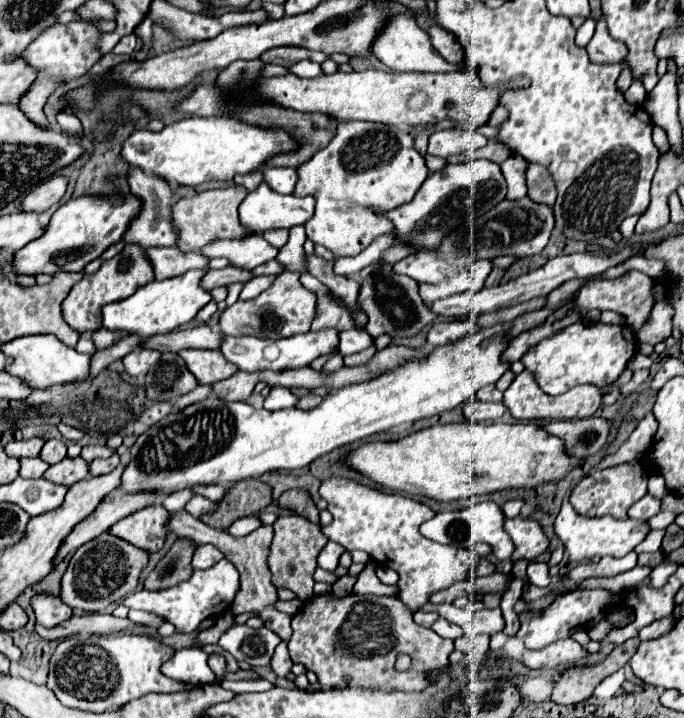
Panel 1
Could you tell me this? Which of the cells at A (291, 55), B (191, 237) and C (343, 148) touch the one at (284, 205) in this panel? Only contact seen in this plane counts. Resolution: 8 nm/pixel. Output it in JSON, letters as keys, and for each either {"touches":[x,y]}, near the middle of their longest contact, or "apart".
{"A":"apart","B":{"touches":[238,214]},"C":{"touches":[313,204]}}

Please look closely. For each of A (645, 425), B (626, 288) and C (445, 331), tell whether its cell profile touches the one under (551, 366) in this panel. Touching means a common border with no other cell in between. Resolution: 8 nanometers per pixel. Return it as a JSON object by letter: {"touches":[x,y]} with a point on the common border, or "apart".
{"A":"apart","B":{"touches":[630,328]},"C":"apart"}

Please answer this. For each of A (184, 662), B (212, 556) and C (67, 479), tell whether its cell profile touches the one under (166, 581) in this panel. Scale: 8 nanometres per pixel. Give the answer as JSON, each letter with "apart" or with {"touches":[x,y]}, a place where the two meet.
{"A":"apart","B":{"touches":[192,557]},"C":"apart"}

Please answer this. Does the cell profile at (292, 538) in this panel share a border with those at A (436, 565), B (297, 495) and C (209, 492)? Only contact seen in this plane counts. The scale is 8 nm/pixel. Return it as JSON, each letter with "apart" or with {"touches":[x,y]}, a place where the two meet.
{"A":{"touches":[321,533]},"B":{"touches":[305,518]},"C":"apart"}

